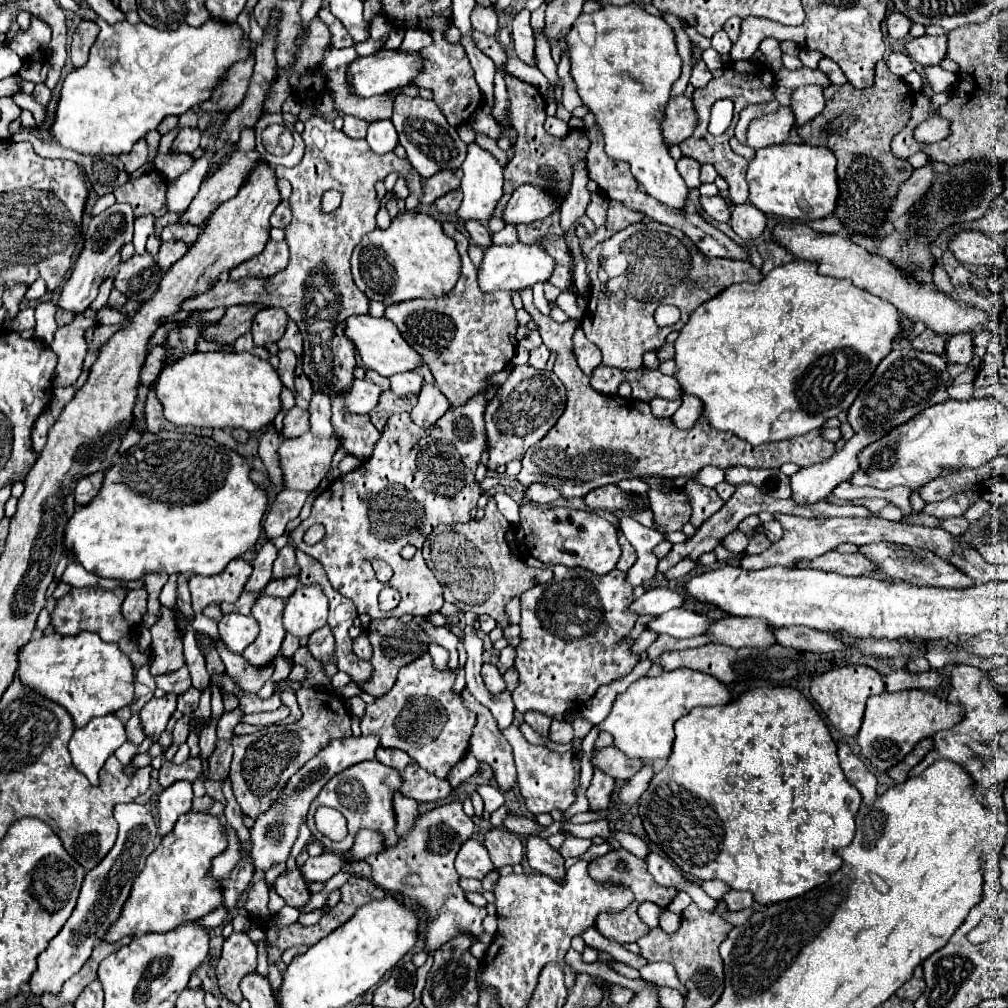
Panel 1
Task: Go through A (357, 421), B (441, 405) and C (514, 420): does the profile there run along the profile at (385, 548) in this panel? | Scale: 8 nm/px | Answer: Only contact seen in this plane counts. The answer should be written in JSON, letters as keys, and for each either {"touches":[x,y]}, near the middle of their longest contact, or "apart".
{"A":{"touches":[373,448]},"B":{"touches":[430,424]},"C":{"touches":[484,421]}}

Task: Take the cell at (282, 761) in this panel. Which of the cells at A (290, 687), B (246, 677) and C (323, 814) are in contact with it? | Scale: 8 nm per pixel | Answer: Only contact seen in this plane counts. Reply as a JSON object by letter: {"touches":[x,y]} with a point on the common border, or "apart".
{"A":{"touches":[300,709]},"B":"apart","C":"apart"}

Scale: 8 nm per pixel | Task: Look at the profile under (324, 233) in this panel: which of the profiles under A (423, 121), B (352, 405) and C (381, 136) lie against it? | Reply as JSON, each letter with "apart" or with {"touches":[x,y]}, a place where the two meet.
{"A":{"touches":[411,163]},"B":{"touches":[349,387]},"C":{"touches":[374,150]}}

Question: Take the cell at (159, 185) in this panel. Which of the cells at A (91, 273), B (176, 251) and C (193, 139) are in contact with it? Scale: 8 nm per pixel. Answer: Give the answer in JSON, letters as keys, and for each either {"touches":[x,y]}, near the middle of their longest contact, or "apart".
{"A":{"touches":[127,204]},"B":"apart","C":"apart"}

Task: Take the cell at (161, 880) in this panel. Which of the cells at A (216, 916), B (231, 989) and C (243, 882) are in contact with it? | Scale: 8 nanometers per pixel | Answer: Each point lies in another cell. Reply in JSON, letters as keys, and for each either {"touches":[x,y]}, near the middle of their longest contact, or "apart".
{"A":{"touches":[209,912]},"B":"apart","C":{"touches":[222,896]}}

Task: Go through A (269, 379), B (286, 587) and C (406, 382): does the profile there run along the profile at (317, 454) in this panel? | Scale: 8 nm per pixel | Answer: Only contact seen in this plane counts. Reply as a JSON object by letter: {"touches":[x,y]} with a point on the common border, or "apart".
{"A":"apart","B":"apart","C":"apart"}

